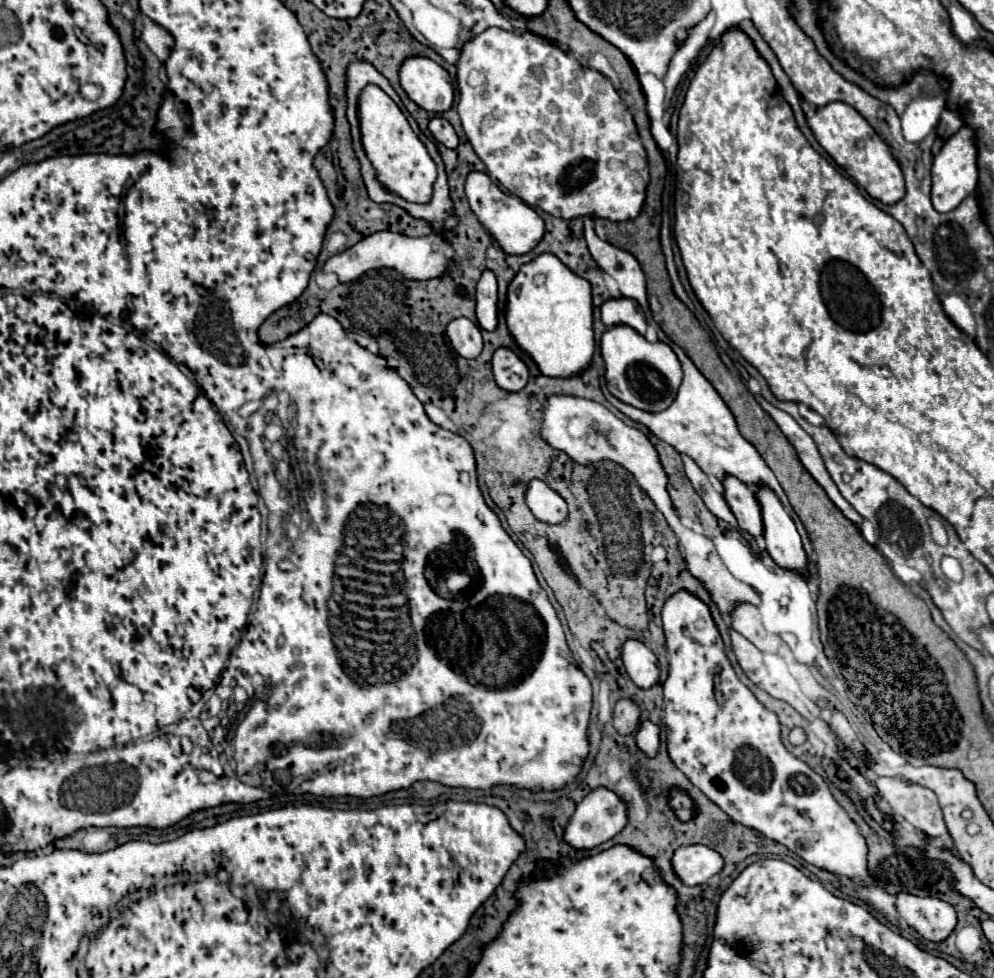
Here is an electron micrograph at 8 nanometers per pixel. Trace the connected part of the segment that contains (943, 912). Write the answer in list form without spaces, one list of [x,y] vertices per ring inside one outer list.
[[[898,894],[896,902],[904,920],[926,940],[946,940],[956,926],[956,912],[948,902],[912,894]]]

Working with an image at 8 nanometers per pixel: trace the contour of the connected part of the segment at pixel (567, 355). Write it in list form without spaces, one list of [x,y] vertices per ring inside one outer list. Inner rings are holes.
[[[554,254],[536,256],[510,282],[506,322],[518,346],[532,356],[542,374],[568,378],[590,366],[594,354],[590,284],[566,268]]]

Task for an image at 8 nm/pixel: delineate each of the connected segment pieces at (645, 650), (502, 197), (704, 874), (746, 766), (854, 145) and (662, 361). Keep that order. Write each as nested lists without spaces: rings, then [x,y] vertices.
[[[626,640],[622,646],[622,662],[638,688],[650,688],[658,682],[658,666],[654,652],[640,640]]]
[[[486,172],[468,174],[468,178],[466,178],[466,198],[470,202],[472,212],[482,222],[482,226],[496,238],[496,242],[508,254],[526,254],[544,236],[544,220],[536,214],[536,210],[530,208],[526,202],[522,202],[518,196],[502,192],[490,180],[490,176]]]
[[[682,846],[672,856],[672,870],[686,886],[706,884],[706,880],[718,874],[722,866],[720,854],[706,846]]]
[[[680,590],[680,592],[676,592],[672,598],[666,600],[666,604],[664,604],[664,608],[662,608],[661,618],[662,622],[664,622],[664,636],[666,636],[668,664],[670,664],[670,666],[668,666],[668,678],[666,678],[664,684],[662,684],[662,688],[664,688],[664,716],[666,716],[664,722],[666,722],[668,730],[670,730],[670,734],[668,734],[668,754],[670,754],[672,762],[676,764],[676,768],[680,768],[680,770],[688,776],[688,780],[690,780],[696,788],[700,788],[716,806],[720,806],[732,820],[736,820],[736,822],[740,822],[740,824],[744,824],[744,826],[748,826],[748,828],[758,830],[760,834],[768,836],[770,840],[776,840],[776,842],[780,842],[780,844],[784,844],[790,852],[798,854],[800,858],[804,858],[806,862],[810,862],[810,864],[814,864],[814,866],[818,866],[818,868],[830,870],[830,872],[834,872],[834,874],[838,874],[838,876],[846,876],[846,878],[860,876],[860,878],[866,880],[866,882],[874,882],[874,880],[868,876],[868,870],[866,870],[866,850],[868,850],[868,848],[866,848],[864,838],[862,838],[860,832],[858,832],[858,826],[854,824],[852,818],[848,818],[848,814],[844,812],[844,808],[834,800],[834,796],[830,794],[830,790],[828,790],[824,778],[818,776],[808,764],[804,764],[802,760],[798,760],[796,756],[792,756],[792,754],[784,748],[784,744],[782,744],[782,740],[780,740],[780,724],[778,724],[776,714],[770,712],[770,710],[766,710],[766,708],[756,700],[756,696],[738,680],[738,676],[736,676],[732,664],[730,664],[728,658],[726,658],[725,647],[724,644],[722,644],[720,632],[718,632],[718,628],[716,628],[712,616],[710,616],[708,606],[706,606],[702,600],[698,600],[696,596],[692,596],[690,592]]]
[[[830,102],[822,108],[818,108],[814,112],[812,118],[808,118],[808,126],[810,130],[814,132],[818,144],[834,158],[834,162],[846,170],[846,174],[850,178],[854,178],[872,198],[884,202],[884,204],[892,204],[892,202],[898,202],[902,196],[904,196],[904,178],[902,178],[902,170],[898,166],[898,162],[894,160],[892,152],[888,150],[888,144],[872,130],[872,126],[864,120],[864,116],[854,110],[852,106],[848,106],[846,102]]]
[[[626,324],[608,328],[600,340],[600,352],[606,364],[606,388],[618,400],[648,412],[666,410],[682,382],[682,366],[674,350],[664,342],[648,342],[640,332]]]

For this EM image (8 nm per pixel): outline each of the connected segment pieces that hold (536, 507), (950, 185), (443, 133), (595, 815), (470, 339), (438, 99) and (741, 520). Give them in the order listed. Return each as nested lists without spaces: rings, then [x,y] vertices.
[[[532,480],[526,488],[526,504],[530,508],[530,512],[546,524],[558,524],[562,520],[566,520],[568,510],[566,510],[566,502],[554,492],[550,490],[542,480]]]
[[[962,126],[954,136],[946,140],[942,150],[936,154],[932,164],[932,204],[938,212],[954,210],[962,198],[970,196],[978,188],[978,146],[976,146],[976,130],[970,126]]]
[[[440,116],[432,118],[430,124],[428,124],[428,128],[430,128],[434,140],[440,142],[440,144],[444,144],[446,148],[456,148],[458,146],[458,136],[456,136],[452,124],[446,118],[440,118]]]
[[[596,788],[588,794],[578,806],[574,816],[570,818],[564,830],[564,842],[570,844],[574,850],[592,850],[610,838],[614,838],[626,826],[626,806],[618,796],[606,788]]]
[[[454,318],[448,324],[448,338],[450,338],[452,348],[462,358],[468,358],[468,360],[478,358],[482,352],[482,346],[484,346],[480,328],[468,318]]]
[[[410,56],[400,66],[400,86],[428,112],[446,112],[454,102],[450,74],[430,58]]]
[[[726,478],[724,480],[726,500],[730,510],[734,512],[738,524],[748,534],[762,536],[764,534],[764,522],[762,522],[762,506],[756,498],[754,486],[744,486],[738,478]]]

